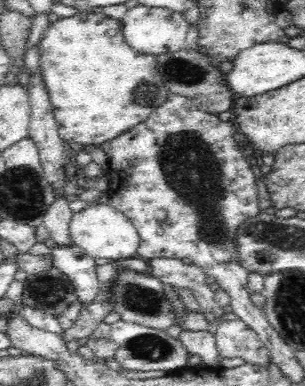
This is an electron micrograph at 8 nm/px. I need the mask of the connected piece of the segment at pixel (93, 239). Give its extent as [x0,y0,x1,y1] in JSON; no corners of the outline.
[69,204,142,262]

